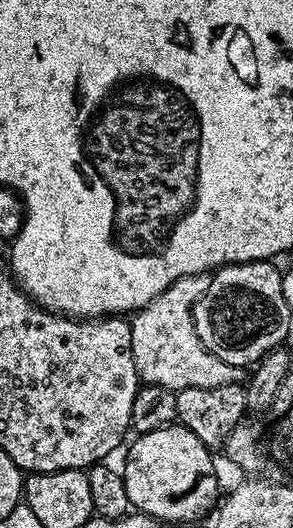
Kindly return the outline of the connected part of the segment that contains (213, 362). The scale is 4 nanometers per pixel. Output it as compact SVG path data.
M208 272L178 278L173 284L166 286L166 290L158 294L158 298L151 300L145 308L131 317L134 366L145 385L162 386L177 393L183 388L213 388L245 379L245 369L235 368L233 364L222 362L222 358L210 354L210 350L202 346L202 340L194 330L192 307L198 302L198 298L202 298L202 294L206 294L206 286L210 286L211 281Z

